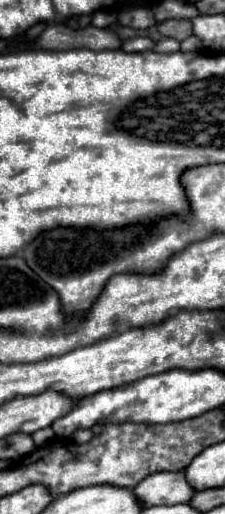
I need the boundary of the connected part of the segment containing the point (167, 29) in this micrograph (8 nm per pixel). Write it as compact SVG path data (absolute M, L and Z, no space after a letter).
M186 18L166 20L166 22L158 24L158 30L160 30L162 36L176 38L176 40L186 40L188 36L192 36L192 22L186 20Z

